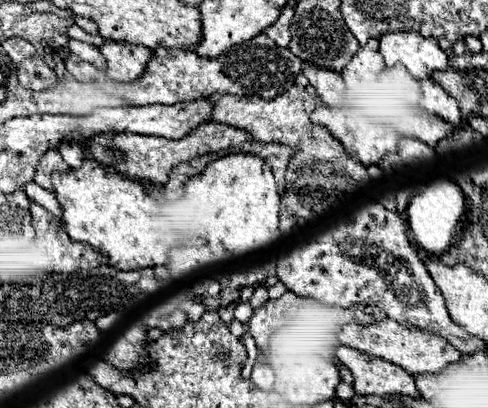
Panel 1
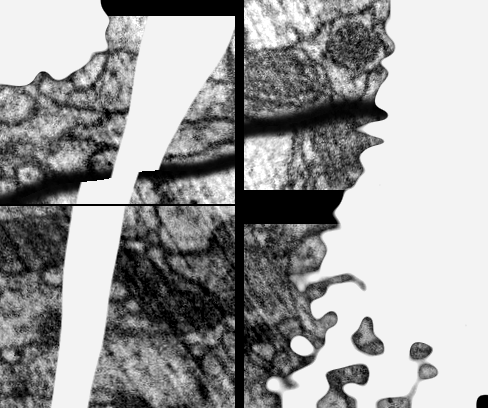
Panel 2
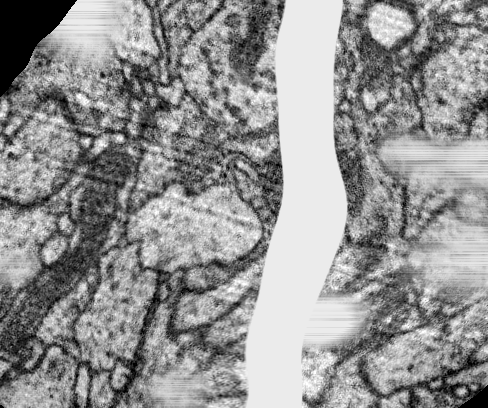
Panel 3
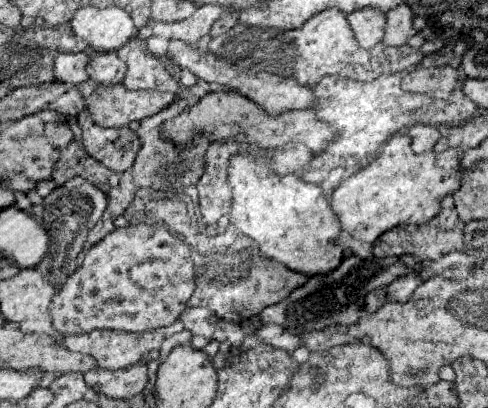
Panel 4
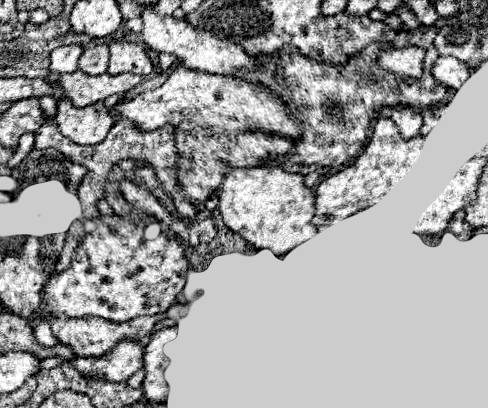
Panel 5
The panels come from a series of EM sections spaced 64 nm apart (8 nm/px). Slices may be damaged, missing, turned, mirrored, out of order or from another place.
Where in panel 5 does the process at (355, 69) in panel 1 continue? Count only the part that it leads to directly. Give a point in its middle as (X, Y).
(125, 58)

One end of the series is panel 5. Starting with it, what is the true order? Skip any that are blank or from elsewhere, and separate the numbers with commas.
5, 4, 3, 2, 1

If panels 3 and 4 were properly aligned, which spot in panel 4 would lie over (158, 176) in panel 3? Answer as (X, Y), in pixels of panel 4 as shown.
(278, 279)

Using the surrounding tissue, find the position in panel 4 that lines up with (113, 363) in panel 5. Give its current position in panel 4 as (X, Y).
(128, 377)

